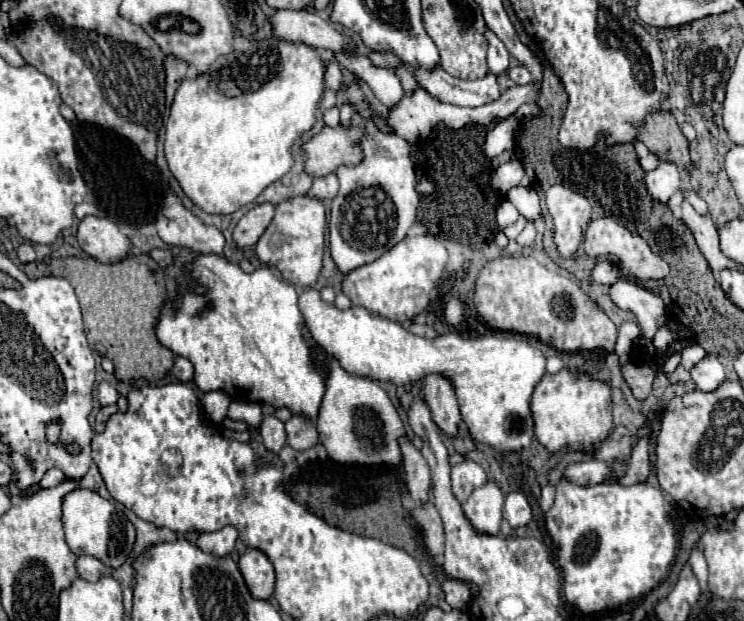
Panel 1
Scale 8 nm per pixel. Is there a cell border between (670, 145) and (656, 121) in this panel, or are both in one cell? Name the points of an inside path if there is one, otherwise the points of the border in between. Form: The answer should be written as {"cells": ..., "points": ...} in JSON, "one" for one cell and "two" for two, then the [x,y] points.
{"cells":"one","points":[[664,134]]}

